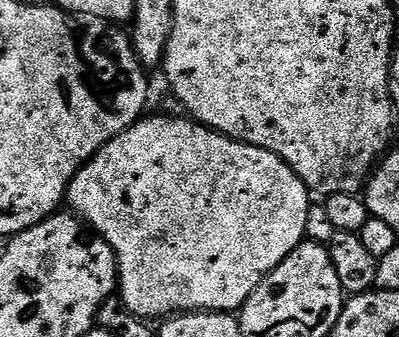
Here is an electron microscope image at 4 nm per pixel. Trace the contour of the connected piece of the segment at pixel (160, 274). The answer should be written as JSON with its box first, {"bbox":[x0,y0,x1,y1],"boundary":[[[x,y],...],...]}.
{"bbox":[66,117,314,320],"boundary":[[[141,117],[129,130],[123,130],[116,138],[111,138],[105,146],[96,153],[89,162],[72,178],[68,185],[66,202],[95,233],[110,244],[116,254],[116,269],[118,271],[118,297],[135,318],[145,320],[163,320],[173,314],[191,312],[194,310],[219,310],[221,312],[236,312],[243,306],[246,299],[258,288],[258,284],[290,252],[299,248],[306,238],[306,220],[310,208],[314,204],[313,195],[308,186],[295,174],[286,163],[274,152],[266,148],[251,146],[248,142],[240,142],[237,138],[227,138],[216,130],[206,126],[191,117],[184,118],[148,118]]]}

